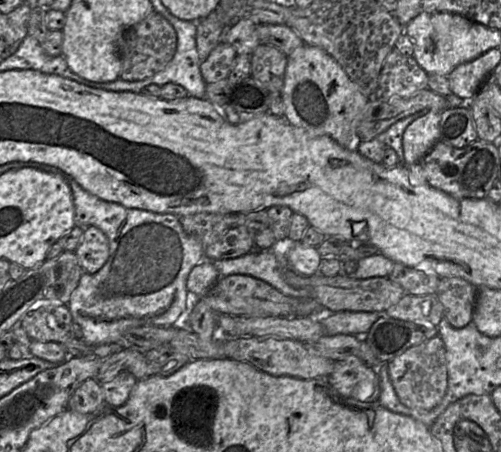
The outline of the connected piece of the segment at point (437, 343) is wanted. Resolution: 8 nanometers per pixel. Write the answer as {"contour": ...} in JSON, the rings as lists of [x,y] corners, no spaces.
{"contour":[[[436,335],[411,346],[388,362],[388,373],[398,399],[415,410],[431,410],[443,399],[448,386],[448,366],[443,339]]]}

